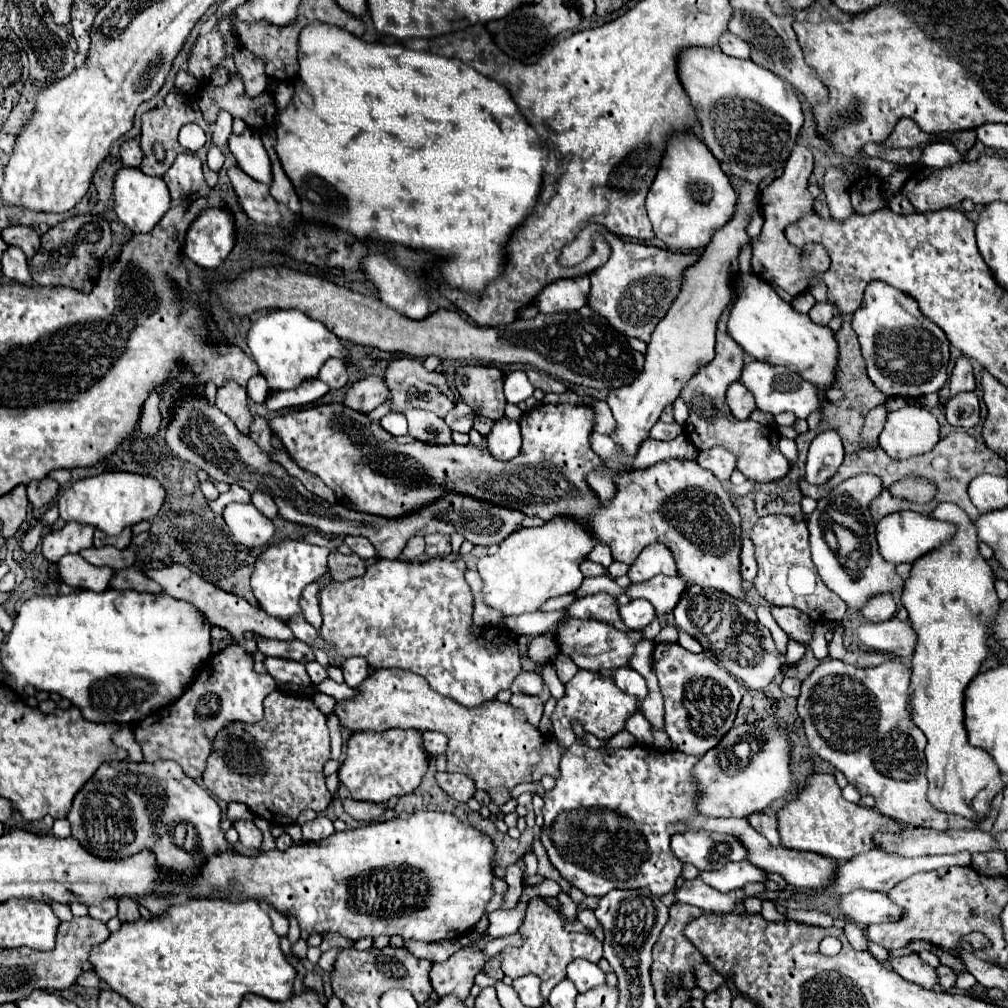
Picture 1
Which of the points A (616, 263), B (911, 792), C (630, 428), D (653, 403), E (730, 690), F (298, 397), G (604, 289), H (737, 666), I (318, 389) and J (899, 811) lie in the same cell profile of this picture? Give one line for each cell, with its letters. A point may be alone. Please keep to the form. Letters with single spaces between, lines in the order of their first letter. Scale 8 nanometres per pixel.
A G
B J
C D
E
F I
H

